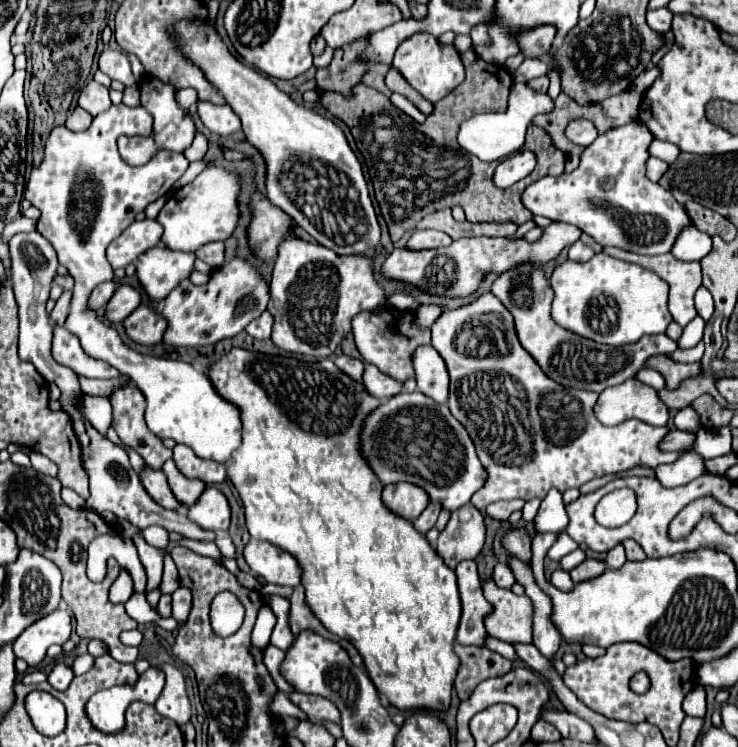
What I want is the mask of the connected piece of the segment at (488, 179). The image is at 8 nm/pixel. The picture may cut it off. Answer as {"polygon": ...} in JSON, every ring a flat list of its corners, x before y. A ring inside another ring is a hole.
{"polygon":[[468,50,460,56,466,68,464,82,434,104,434,112,424,124,416,124,378,92,358,92,374,90,364,84,354,86,350,96,338,92,322,92,320,96,324,108,336,118,344,120,356,138,356,146,368,166,380,214,388,224,392,242,400,240,408,230,414,230,422,216,454,206,460,206,466,212,468,222,524,224,534,216,530,210,526,210,526,206,522,206,522,190,526,190,526,186,534,184,542,176,558,176,564,172,564,154,550,144,550,136,538,126,528,128,524,142,524,150,532,150,538,158,538,164,530,176,526,176,522,182,516,182,514,188,506,190,500,190,492,184,492,162,480,162,456,144,456,130,460,122,480,112,506,110,508,86,512,86,512,76,504,66,484,62,474,54,474,50]]}

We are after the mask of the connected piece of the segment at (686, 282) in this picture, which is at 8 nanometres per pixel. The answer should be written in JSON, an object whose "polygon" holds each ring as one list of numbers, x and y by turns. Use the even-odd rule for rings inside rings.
{"polygon":[[606,246,604,252,610,254,610,256,614,256,614,258,620,258,620,260,638,264,638,266,642,266,642,268,646,268,646,270,652,270,652,272,656,272,662,280,666,280,668,286,670,286,668,308,670,308,670,314,672,314,674,322,678,322,680,326,686,326,690,320,696,318,694,294,696,294,696,290,698,290,700,284,702,284,700,262,680,262,680,260,676,260,672,254,662,254,662,256,640,256,640,254,634,254,634,252,622,250,622,248,612,248,612,246]]}

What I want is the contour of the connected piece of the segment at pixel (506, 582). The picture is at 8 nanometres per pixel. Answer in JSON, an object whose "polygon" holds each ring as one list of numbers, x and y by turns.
{"polygon":[[502,562,496,564,496,568,494,568,494,572,492,572,492,578,494,578,494,582,496,582,500,588,512,588,512,584,516,582,514,572,510,572,510,566,508,566,508,564,502,564]]}

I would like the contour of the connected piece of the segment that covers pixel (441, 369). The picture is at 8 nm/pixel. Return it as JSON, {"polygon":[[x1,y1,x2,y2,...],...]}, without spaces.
{"polygon":[[418,346,414,352,414,372,418,390,438,404,448,402,448,370,434,346]]}

